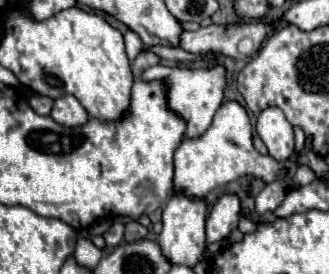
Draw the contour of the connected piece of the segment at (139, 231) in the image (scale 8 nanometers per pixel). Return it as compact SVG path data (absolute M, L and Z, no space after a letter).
M128 222L126 224L126 230L124 230L124 240L126 242L136 242L140 238L144 238L148 234L146 226L142 226L140 222Z

